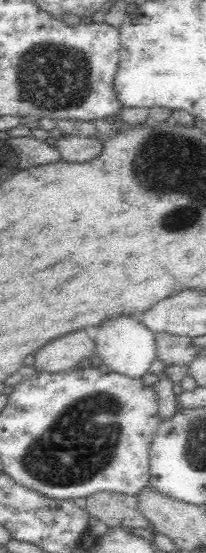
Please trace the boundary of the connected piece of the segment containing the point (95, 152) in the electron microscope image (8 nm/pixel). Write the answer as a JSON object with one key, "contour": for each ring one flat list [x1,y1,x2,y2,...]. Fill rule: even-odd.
{"contour":[[72,134,63,136,53,143,63,162,69,164,88,162,99,157,105,149,104,140,99,141,96,138,78,137]]}

